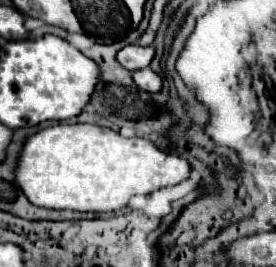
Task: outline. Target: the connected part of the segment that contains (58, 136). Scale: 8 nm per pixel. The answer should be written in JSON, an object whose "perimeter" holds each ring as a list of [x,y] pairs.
{"perimeter":[[[55,124],[27,138],[19,168],[17,184],[33,204],[55,210],[79,210],[79,212],[115,212],[129,204],[131,196],[151,194],[153,190],[175,186],[191,176],[191,166],[185,158],[159,150],[147,138],[123,138],[111,128],[101,128],[95,124]]]}

